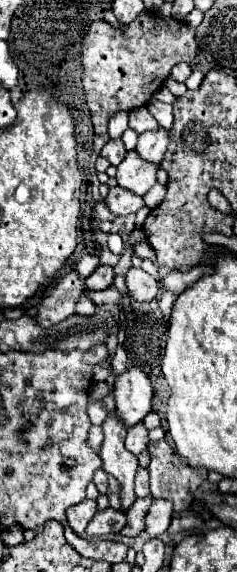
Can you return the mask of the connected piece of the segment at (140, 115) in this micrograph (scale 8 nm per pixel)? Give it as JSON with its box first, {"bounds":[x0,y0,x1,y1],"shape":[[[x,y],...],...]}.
{"bounds":[129,106,159,134],"shape":[[[143,106],[143,108],[137,108],[137,110],[133,110],[133,112],[129,114],[129,128],[135,130],[137,134],[143,134],[143,132],[147,132],[147,130],[159,128],[159,124],[157,124],[157,120],[149,114],[149,110]]]}

